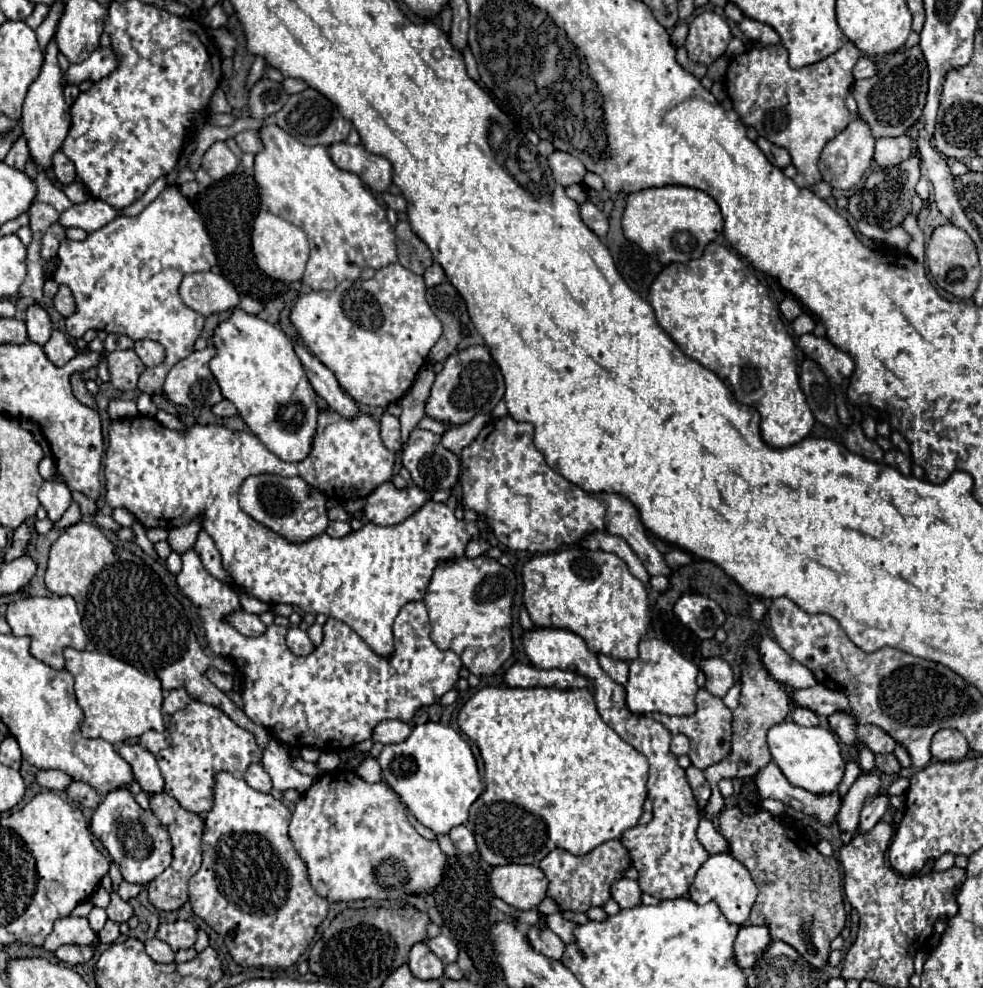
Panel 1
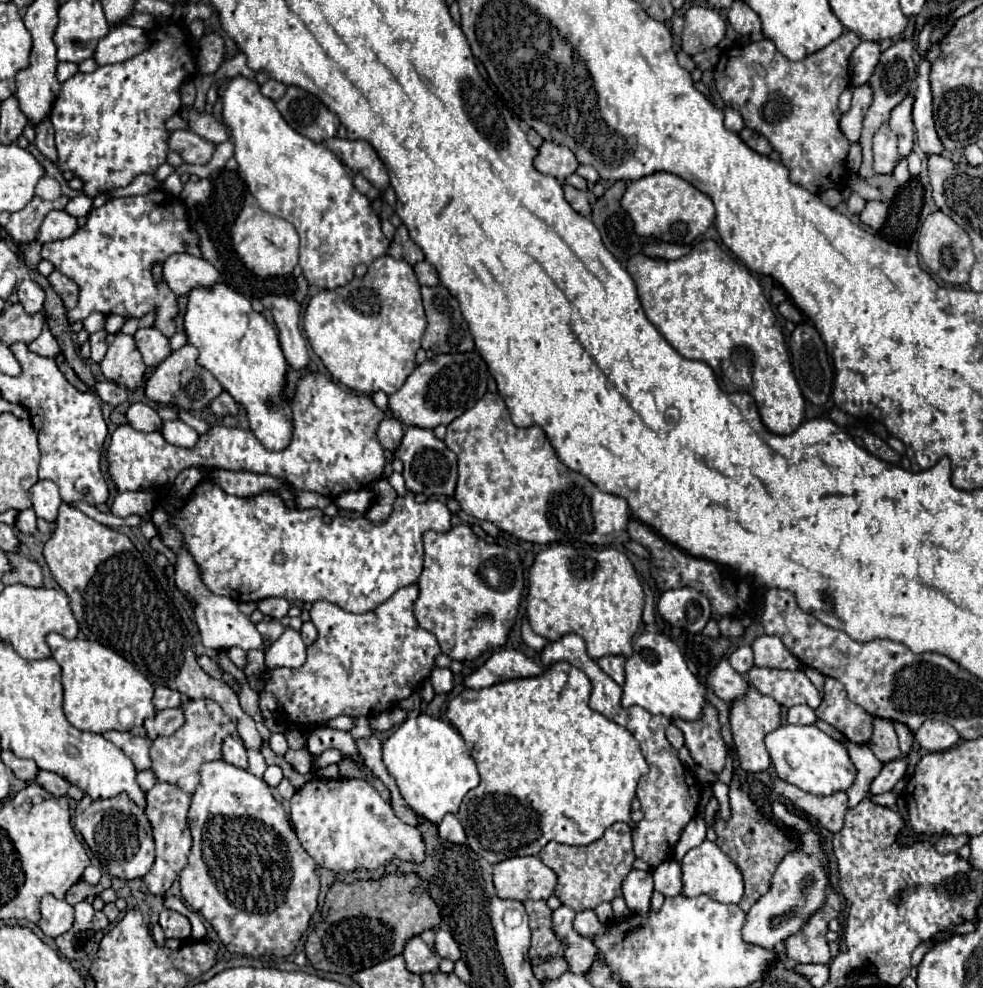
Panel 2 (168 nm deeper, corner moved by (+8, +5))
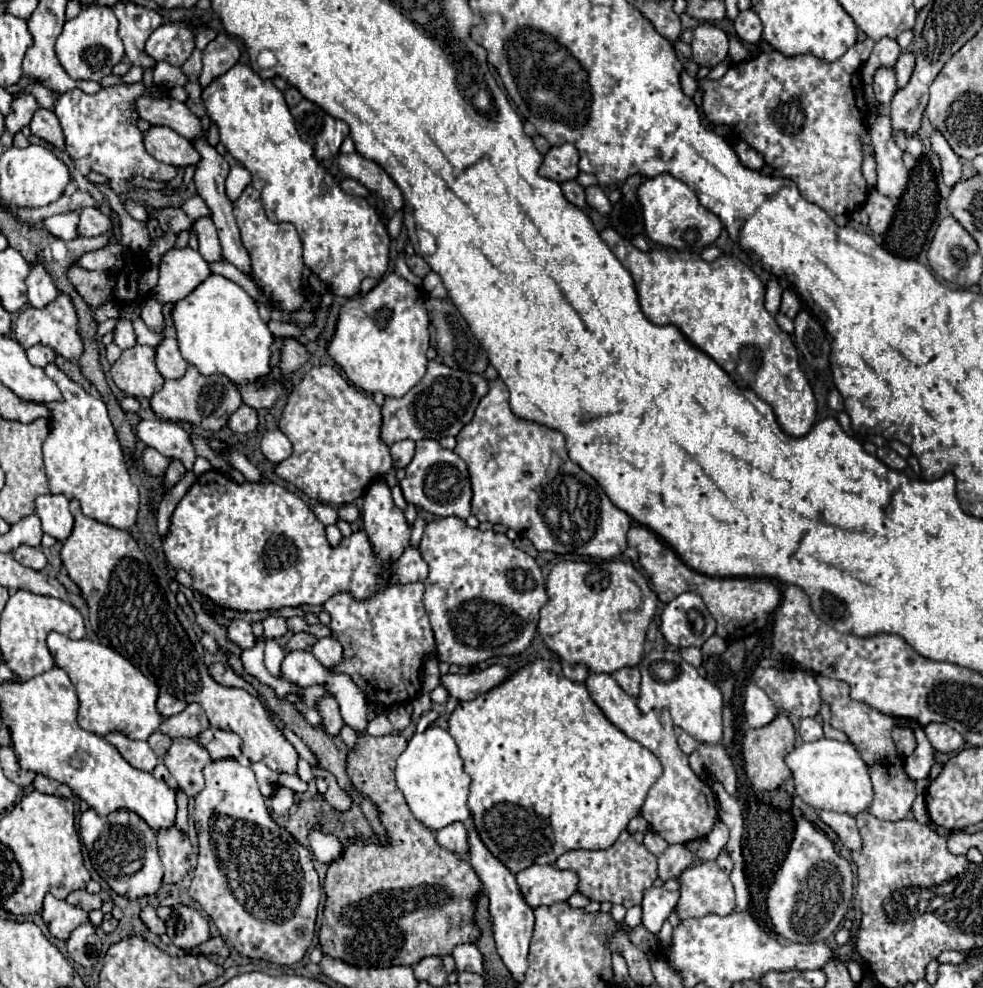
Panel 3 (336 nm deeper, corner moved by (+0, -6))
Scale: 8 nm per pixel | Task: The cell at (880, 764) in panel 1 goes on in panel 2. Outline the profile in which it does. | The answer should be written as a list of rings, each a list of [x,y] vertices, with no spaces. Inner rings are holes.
[[[881,717],[875,719],[875,731],[873,731],[873,739],[869,741],[869,747],[881,763],[887,763],[891,759],[901,757],[897,733],[893,729],[893,721],[887,721]]]

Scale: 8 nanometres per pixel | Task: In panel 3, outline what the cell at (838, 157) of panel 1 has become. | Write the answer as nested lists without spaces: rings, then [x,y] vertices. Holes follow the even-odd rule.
[[[879,68],[879,72],[875,72],[873,92],[875,92],[875,106],[889,106],[891,104],[891,98],[897,92],[893,68]]]

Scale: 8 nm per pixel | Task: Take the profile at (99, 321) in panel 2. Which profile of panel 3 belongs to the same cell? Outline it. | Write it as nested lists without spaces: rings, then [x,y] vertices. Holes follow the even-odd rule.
[[[117,318],[117,324],[115,324],[115,330],[113,330],[113,342],[119,346],[119,348],[131,348],[135,346],[135,334],[133,334],[133,324],[131,320],[127,318]]]

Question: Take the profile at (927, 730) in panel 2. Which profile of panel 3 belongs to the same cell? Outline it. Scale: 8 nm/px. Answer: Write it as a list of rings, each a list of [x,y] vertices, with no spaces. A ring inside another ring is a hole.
[[[927,724],[925,734],[927,734],[935,752],[949,754],[949,752],[957,752],[965,746],[963,736],[959,736],[959,732],[955,732],[947,724]]]

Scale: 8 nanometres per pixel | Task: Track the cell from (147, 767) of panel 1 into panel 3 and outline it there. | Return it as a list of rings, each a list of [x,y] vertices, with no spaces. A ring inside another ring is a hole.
[[[111,732],[105,736],[105,740],[109,744],[113,744],[121,756],[137,770],[143,772],[153,772],[153,768],[157,766],[157,756],[155,752],[149,748],[147,742],[137,742],[137,740],[127,740],[123,734],[119,732]]]

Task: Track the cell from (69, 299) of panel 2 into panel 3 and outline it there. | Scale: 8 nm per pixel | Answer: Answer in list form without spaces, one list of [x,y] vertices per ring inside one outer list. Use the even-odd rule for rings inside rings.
[[[71,266],[67,272],[67,278],[81,294],[81,298],[87,302],[89,308],[97,308],[99,304],[105,304],[113,296],[111,294],[113,276],[107,272],[89,272],[89,270]]]

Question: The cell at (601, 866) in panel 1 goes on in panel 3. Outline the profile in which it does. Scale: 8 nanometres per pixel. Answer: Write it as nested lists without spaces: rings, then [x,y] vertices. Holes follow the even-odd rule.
[[[627,830],[607,850],[571,850],[553,866],[559,870],[573,870],[579,876],[577,892],[587,896],[591,902],[623,904],[625,908],[639,906],[643,890],[657,880],[657,858],[647,852],[643,844],[637,844]]]

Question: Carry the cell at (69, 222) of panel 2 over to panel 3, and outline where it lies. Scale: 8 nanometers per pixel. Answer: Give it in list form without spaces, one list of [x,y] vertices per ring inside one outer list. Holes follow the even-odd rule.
[[[85,208],[77,224],[77,234],[91,238],[103,234],[107,228],[109,228],[109,218],[105,214],[101,214],[97,208]]]

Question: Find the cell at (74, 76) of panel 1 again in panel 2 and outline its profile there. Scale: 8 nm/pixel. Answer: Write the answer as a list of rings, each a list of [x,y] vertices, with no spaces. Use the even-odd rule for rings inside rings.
[[[119,25],[99,41],[95,51],[95,61],[99,65],[123,63],[135,57],[135,53],[141,53],[143,49],[147,49],[147,45],[151,45],[151,41],[147,41],[145,29],[133,27],[133,25]]]

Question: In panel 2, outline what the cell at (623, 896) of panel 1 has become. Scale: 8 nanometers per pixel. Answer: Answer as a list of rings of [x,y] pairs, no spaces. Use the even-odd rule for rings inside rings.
[[[633,869],[623,883],[623,897],[627,901],[627,907],[633,913],[647,913],[647,909],[651,907],[651,895],[653,895],[651,871]]]

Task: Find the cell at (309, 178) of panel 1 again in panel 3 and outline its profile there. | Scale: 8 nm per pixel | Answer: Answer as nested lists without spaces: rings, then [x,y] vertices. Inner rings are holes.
[[[235,64],[221,78],[213,80],[203,90],[203,102],[211,120],[219,126],[221,142],[229,154],[241,162],[253,176],[251,186],[261,194],[265,214],[271,222],[289,222],[297,228],[303,242],[303,262],[315,272],[335,296],[353,298],[359,294],[363,278],[383,278],[389,268],[389,234],[377,210],[363,198],[347,196],[339,180],[315,160],[315,150],[309,142],[301,140],[295,120],[285,104],[283,94],[271,80],[259,78],[247,64]]]

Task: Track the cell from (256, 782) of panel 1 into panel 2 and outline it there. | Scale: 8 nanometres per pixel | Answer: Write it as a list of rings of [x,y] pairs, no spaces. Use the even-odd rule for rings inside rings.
[[[227,737],[227,741],[223,741],[221,757],[223,757],[223,761],[227,761],[235,767],[243,767],[243,769],[247,767],[245,747],[243,747],[243,741],[239,737]]]

